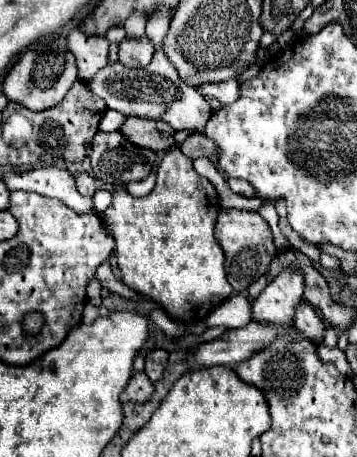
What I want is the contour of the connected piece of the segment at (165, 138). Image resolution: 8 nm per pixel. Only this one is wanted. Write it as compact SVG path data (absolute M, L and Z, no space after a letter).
M129 116L121 126L121 132L137 146L149 148L153 152L167 152L175 140L175 130L161 120L147 120L141 116Z

